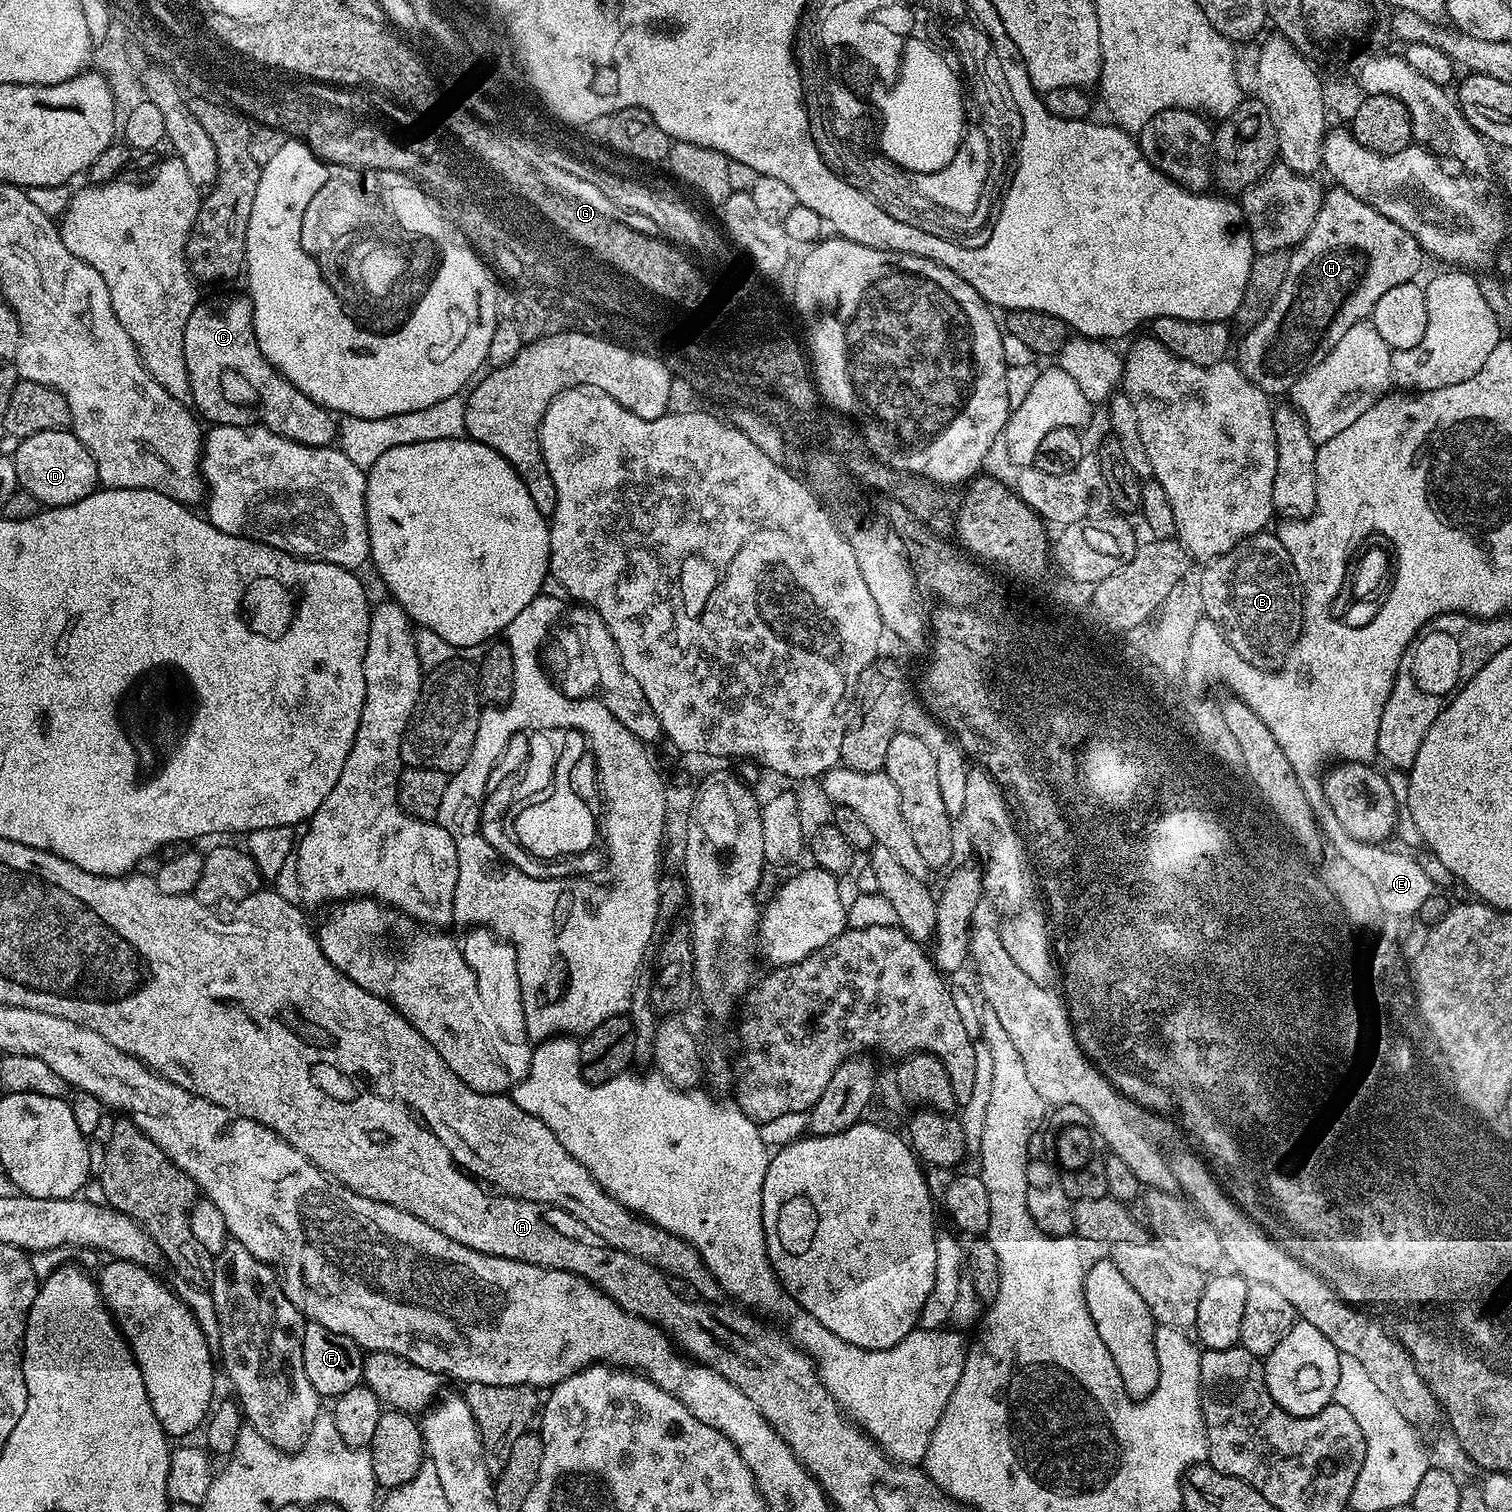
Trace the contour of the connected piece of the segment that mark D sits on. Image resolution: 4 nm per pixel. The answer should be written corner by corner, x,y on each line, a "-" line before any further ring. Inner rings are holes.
63,428
42,430
42,434
30,434
17,444
20,445
12,456
17,485
34,494
44,508
70,506
97,491
96,463
75,432

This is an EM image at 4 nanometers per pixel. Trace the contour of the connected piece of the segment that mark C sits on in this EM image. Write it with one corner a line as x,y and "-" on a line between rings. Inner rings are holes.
247,295
224,296
221,300
197,303
186,322
184,353
186,370
190,374
192,404
205,421
209,420
209,425
261,424
282,438
311,448
327,448
336,440
338,424
333,413
306,398
306,394
302,394
302,390
289,382
262,354
252,329
252,301

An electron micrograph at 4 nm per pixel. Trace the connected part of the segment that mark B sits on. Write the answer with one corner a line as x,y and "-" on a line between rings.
1265,530
1247,536
1226,554
1216,557
1205,567
1208,569
1200,572
1200,585
1204,616
1219,626
1230,646
1234,646
1234,650
1242,654
1242,658
1246,658
1250,666
1276,670
1285,663
1286,657
1300,638
1305,602
1304,589
1300,587
1298,570
1294,570
1290,550
1282,546
1279,535
1272,533
1271,536
1270,533
1271,531

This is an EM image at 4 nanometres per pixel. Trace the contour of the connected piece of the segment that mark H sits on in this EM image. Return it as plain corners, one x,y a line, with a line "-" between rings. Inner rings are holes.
1332,186
1332,189
1329,190
1328,188
1324,192
1321,212
1318,214
1313,228
1306,234
1304,240
1295,246
1290,257
1291,260
1289,262
1289,269
1286,270
1285,281
1282,282
1281,289
1278,290
1273,305
1270,306
1269,312
1253,329
1243,333
1242,339
1244,341
1240,344
1240,357
1238,357
1240,372
1246,374
1246,378
1250,378
1250,382
1254,382
1254,386
1258,386
1272,398
1276,398
1279,392
1287,393
1294,387
1296,381
1308,371
1313,361
1326,358
1326,354
1330,354
1330,350
1334,350
1334,346
1338,346
1338,341
1342,339
1342,334
1346,334
1346,330
1350,330
1350,326
1365,323
1371,317
1375,303
1378,302
1382,294
1396,286
1402,285
1402,283
1415,281
1419,277
1420,267
1423,266
1424,260
1426,260
1426,253
1420,248
1418,241
1404,230
1402,226
1398,226
1398,223
1390,222
1390,218
1386,218
1386,215
1379,213
1374,206
1359,200
1354,194
1347,192
1346,189

